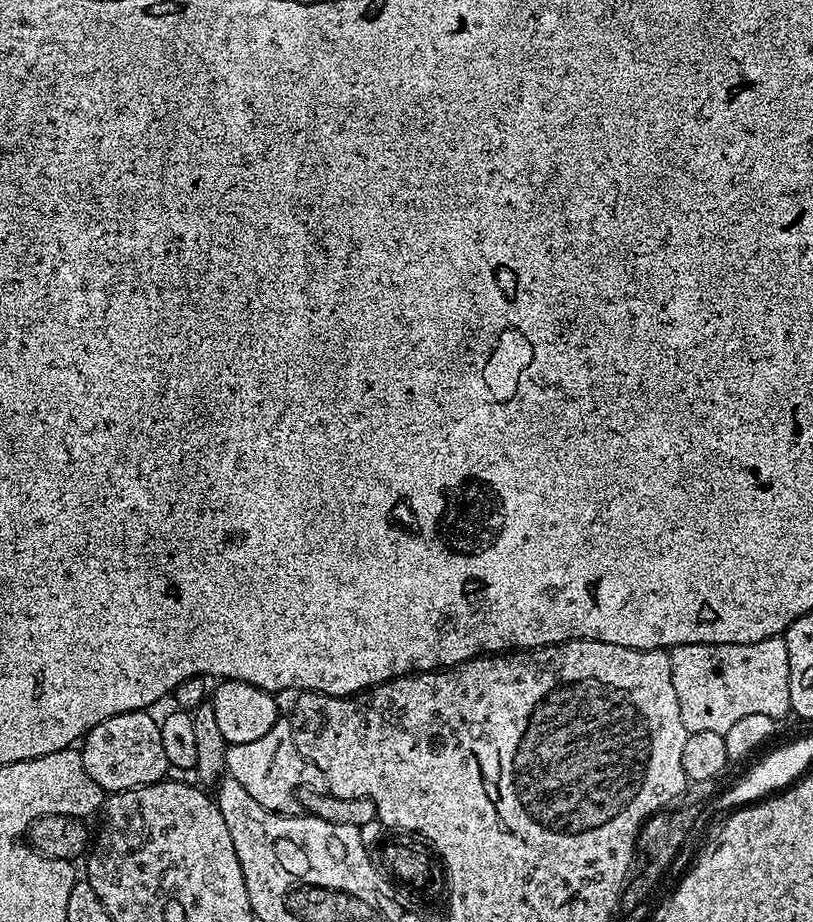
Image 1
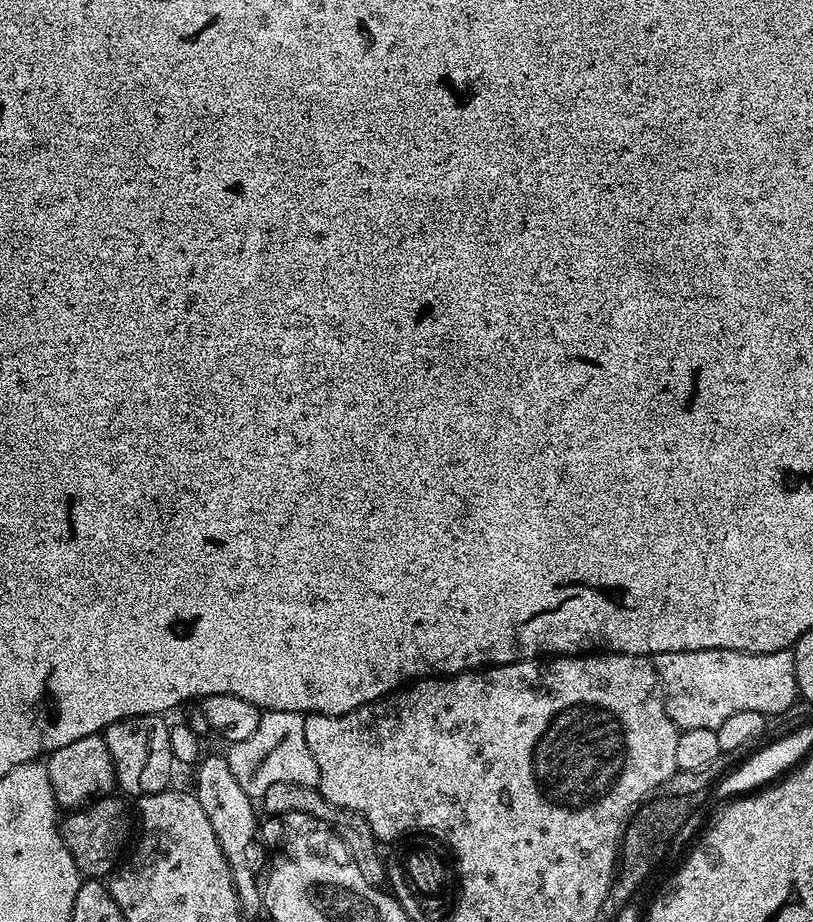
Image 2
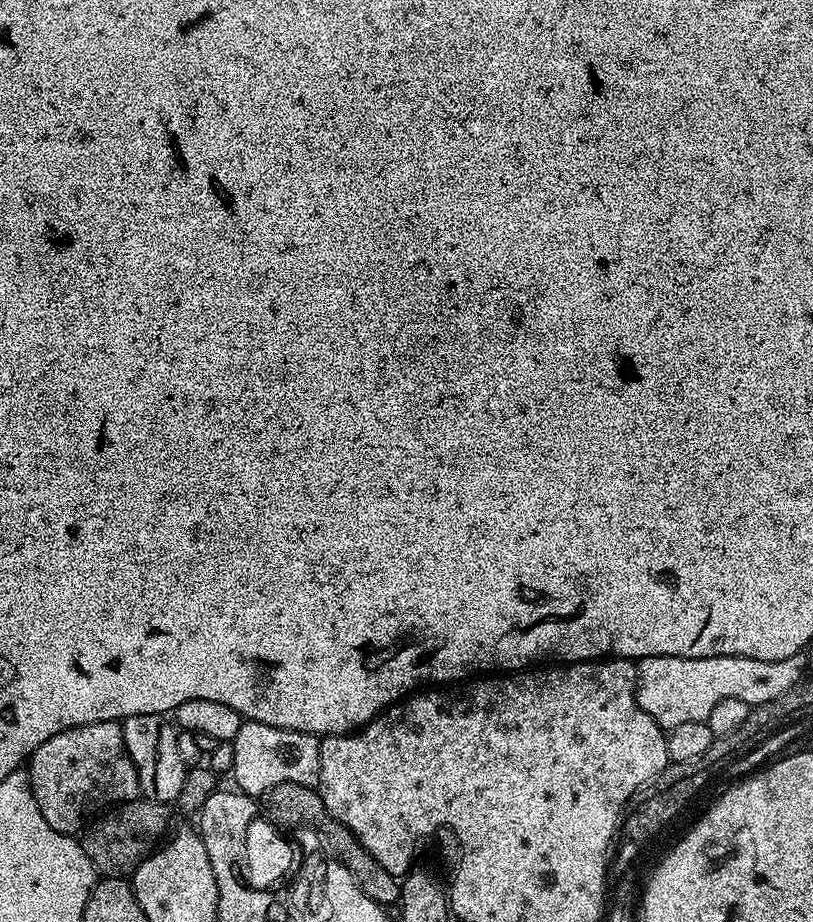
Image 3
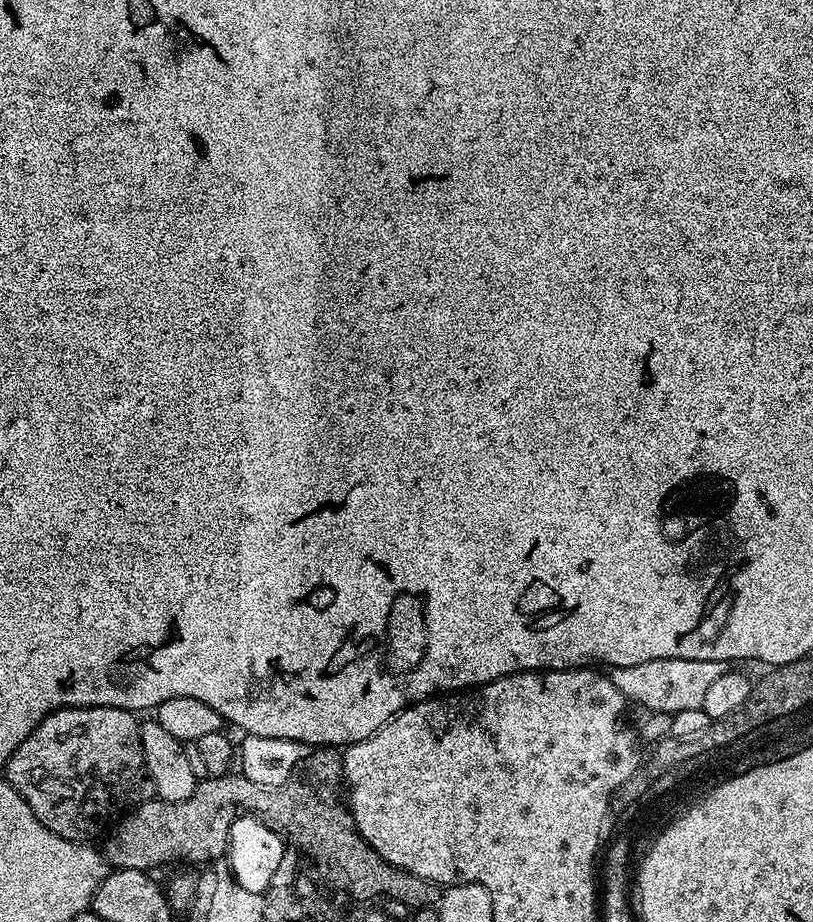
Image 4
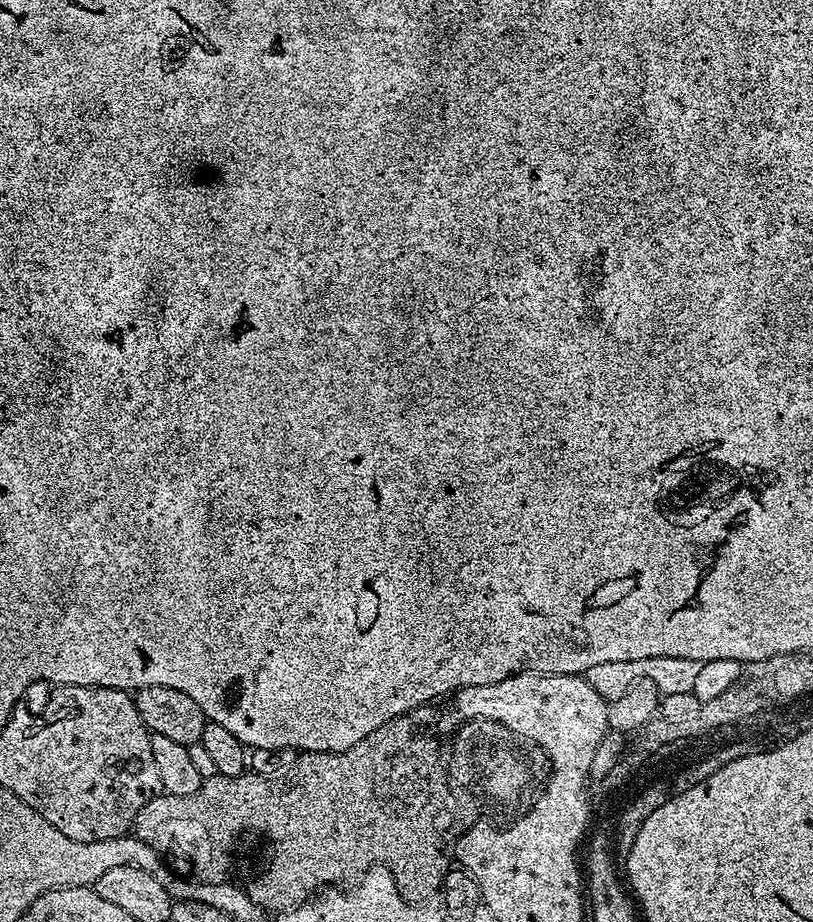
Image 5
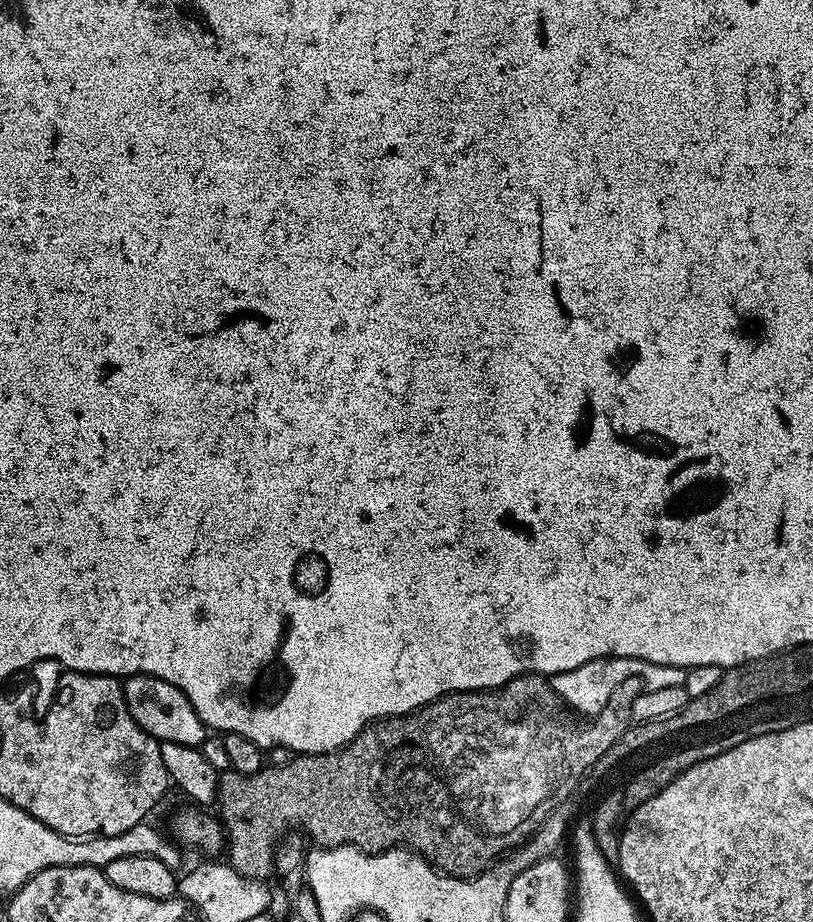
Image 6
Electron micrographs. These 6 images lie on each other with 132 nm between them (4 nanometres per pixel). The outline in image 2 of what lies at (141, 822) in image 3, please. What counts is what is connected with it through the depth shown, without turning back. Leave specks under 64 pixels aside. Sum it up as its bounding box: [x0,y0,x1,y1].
[59,794,128,878]

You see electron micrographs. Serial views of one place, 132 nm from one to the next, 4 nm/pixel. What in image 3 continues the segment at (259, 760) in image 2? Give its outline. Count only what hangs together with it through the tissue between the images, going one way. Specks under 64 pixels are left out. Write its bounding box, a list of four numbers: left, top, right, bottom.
[230,720,321,797]

